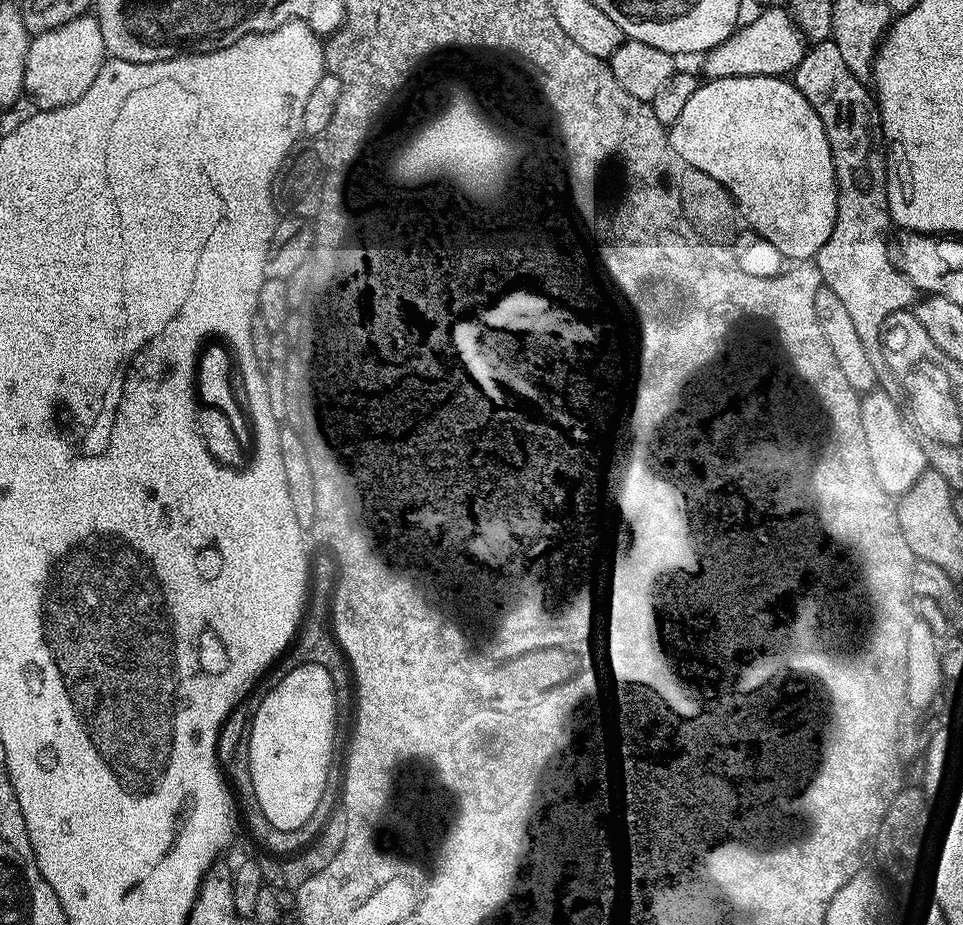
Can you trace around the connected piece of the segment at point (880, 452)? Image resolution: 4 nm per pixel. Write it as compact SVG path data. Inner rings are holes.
M873 390L860 400L862 431L866 436L872 474L882 486L885 494L899 498L914 486L914 482L926 469L922 446L913 435L905 413L880 390ZM901 410L901 413L900 413Z

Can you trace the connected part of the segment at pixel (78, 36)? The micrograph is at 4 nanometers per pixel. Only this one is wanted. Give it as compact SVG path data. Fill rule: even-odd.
M85 14L74 18L66 26L33 35L30 54L26 54L24 96L32 101L36 110L42 112L70 106L70 102L78 102L78 98L90 90L105 59L102 26L98 26L95 15Z

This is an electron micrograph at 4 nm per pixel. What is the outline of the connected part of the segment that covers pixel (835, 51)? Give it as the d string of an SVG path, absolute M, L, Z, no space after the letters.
M830 38L813 45L807 51L794 71L794 83L796 89L806 98L806 102L814 106L818 118L822 118L826 138L830 142L832 161L836 167L836 225L828 241L816 251L814 263L820 271L822 284L838 294L839 300L850 313L851 321L858 330L859 341L866 350L866 358L876 362L882 356L882 322L886 322L890 314L911 309L918 296L917 289L912 287L911 282L894 263L893 253L892 256L888 253L888 228L893 227L893 222L888 214L888 157L884 133L880 130L880 110L869 85L850 74L850 68L843 61L837 44Z

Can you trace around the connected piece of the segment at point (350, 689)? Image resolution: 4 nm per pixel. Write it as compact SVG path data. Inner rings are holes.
M315 521L302 526L304 536L310 540L310 546L306 548L304 559L304 589L306 594L306 610L300 616L302 634L308 636L308 632L324 632L328 636L328 644L336 648L336 656L340 656L340 668L344 668L344 677L332 676L332 668L328 664L320 664L320 660L301 660L298 662L303 667L318 666L326 670L329 681L333 682L334 697L334 746L333 753L348 755L356 749L356 736L360 736L360 672L356 672L356 660L352 660L352 652L344 648L344 640L340 640L340 628L336 628L336 596L340 596L340 579L344 577L342 565L338 554L318 534L318 526Z

